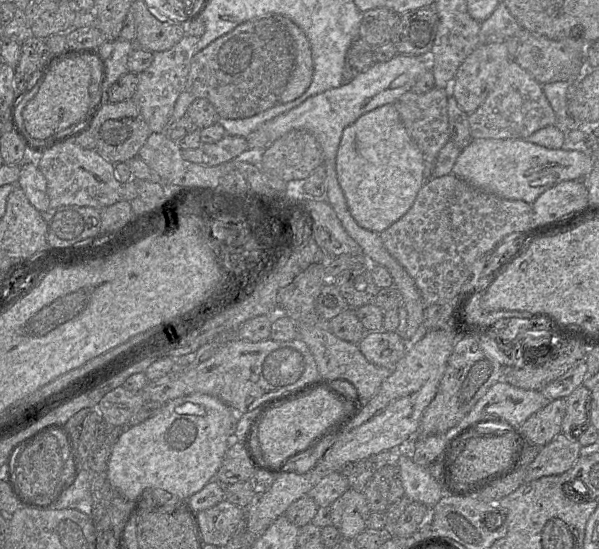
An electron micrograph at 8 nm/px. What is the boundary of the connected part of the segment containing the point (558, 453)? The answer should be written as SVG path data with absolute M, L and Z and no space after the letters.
M573 429L576 437L567 437L559 433L550 443L540 448L533 462L527 467L525 482L541 477L561 475L570 470L580 457L581 445L578 437L582 430Z

